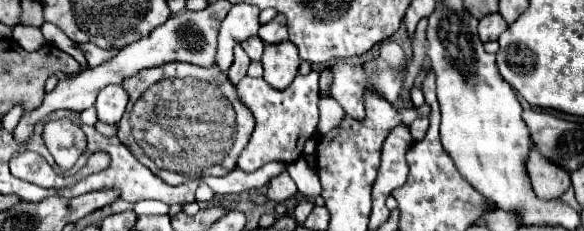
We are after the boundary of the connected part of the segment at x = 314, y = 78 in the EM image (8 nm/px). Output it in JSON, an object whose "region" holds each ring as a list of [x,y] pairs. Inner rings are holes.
{"region":[[[313,70],[307,76],[297,76],[289,88],[275,90],[263,78],[245,76],[237,84],[239,100],[253,112],[257,124],[255,132],[239,156],[237,166],[245,172],[253,172],[267,162],[291,164],[303,154],[305,142],[313,136],[319,122],[319,72]]]}

